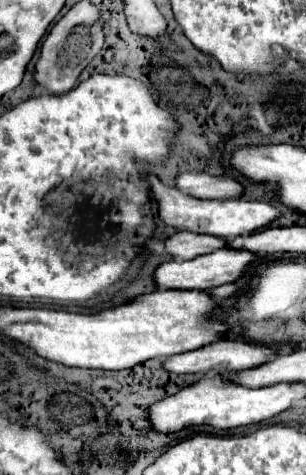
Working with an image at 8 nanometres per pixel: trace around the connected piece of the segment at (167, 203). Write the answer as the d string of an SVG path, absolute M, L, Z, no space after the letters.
M147 174L147 182L149 182L151 196L157 202L159 220L165 226L171 226L175 230L189 230L195 234L211 234L211 236L229 240L233 236L245 236L245 234L257 232L257 230L265 228L271 220L279 218L279 210L275 206L271 206L269 202L239 200L239 198L235 198L235 200L199 200L199 198L191 198L191 196L183 194L177 188L163 184L155 174Z

